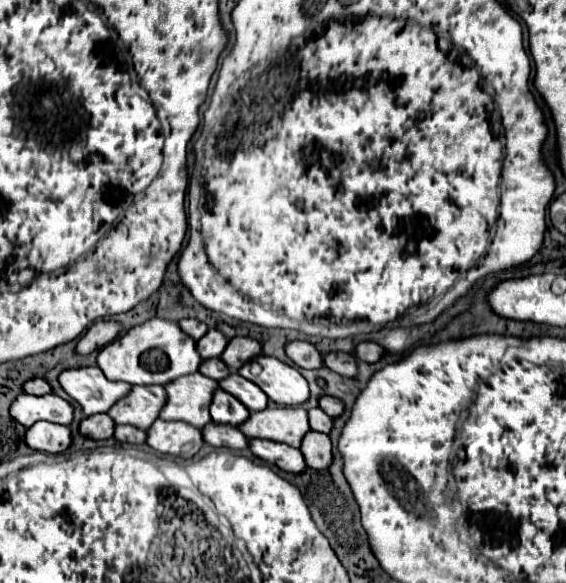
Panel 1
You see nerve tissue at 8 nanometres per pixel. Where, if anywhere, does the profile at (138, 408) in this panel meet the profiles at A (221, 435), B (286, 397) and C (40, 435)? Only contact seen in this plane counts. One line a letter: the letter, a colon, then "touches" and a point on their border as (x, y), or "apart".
A: apart
B: apart
C: apart

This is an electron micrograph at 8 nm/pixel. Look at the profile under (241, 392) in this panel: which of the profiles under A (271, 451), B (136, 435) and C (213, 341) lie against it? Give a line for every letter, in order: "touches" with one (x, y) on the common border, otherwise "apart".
A: apart
B: apart
C: apart

